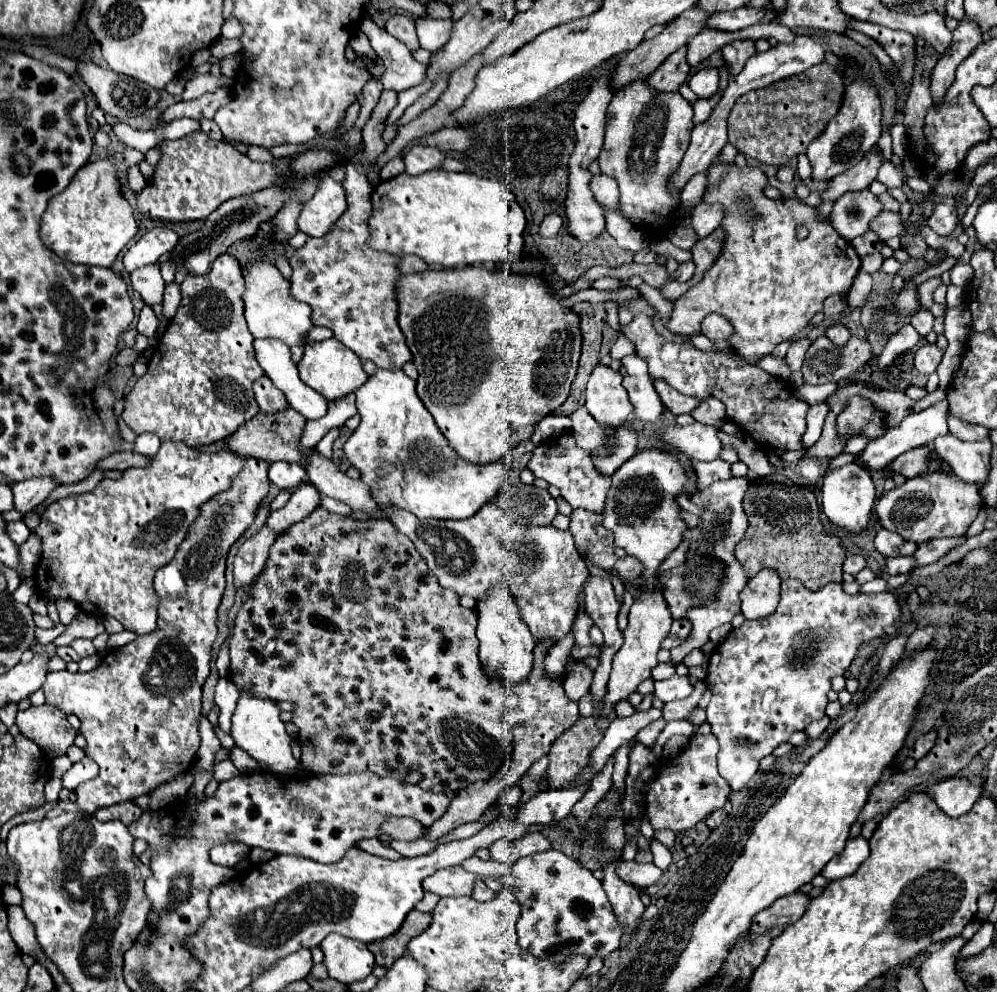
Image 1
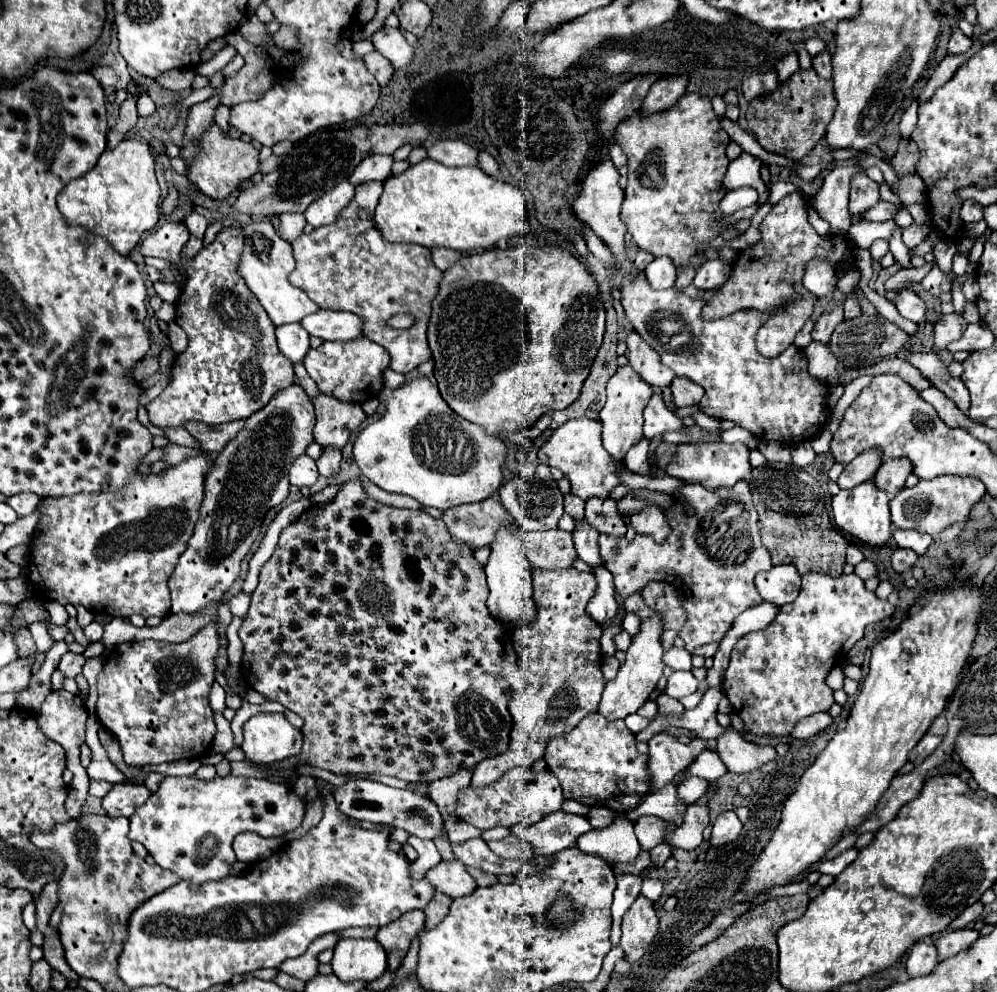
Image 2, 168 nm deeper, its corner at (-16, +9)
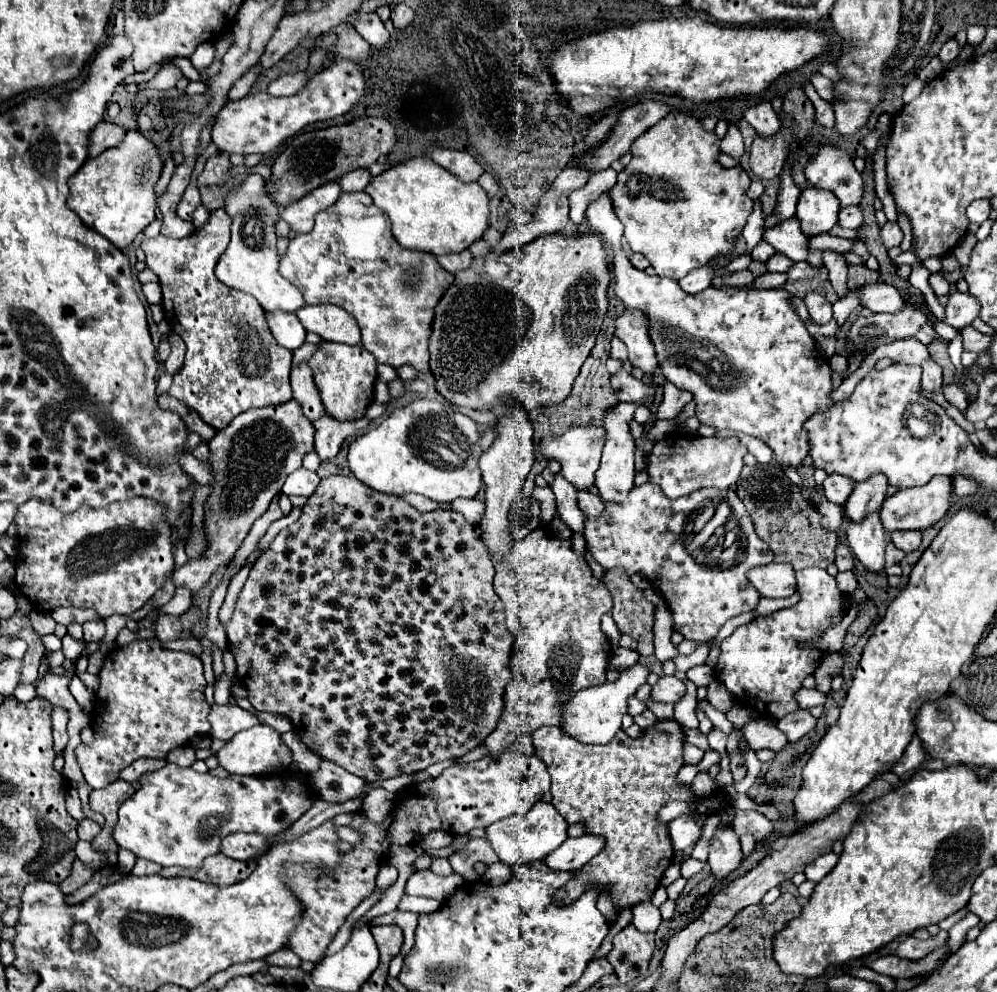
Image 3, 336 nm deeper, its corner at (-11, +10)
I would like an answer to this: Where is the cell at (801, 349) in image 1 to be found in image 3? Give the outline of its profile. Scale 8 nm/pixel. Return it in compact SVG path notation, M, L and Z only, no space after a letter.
M815 291L813 293L807 293L805 295L805 305L807 305L807 311L809 311L809 315L813 317L815 323L823 325L823 323L829 323L831 321L831 317L833 317L831 303L823 295L819 295Z

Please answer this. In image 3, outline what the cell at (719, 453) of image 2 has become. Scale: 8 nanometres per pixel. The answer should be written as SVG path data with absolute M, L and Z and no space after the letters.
M673 433L659 441L649 455L647 475L653 485L657 485L669 499L689 495L691 491L715 487L731 489L743 469L743 457L747 449L739 437L691 437L685 433Z

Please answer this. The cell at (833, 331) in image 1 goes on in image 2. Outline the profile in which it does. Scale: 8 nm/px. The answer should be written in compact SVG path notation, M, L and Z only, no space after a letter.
M850 294L850 296L846 298L846 302L844 302L844 318L846 318L846 320L852 320L852 318L856 318L856 316L860 316L860 314L862 314L860 304L858 304L856 298Z

